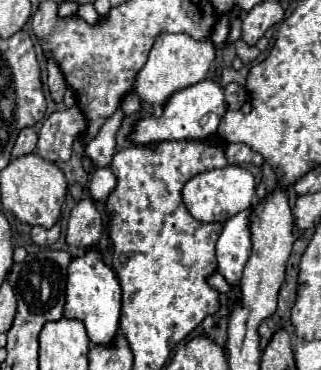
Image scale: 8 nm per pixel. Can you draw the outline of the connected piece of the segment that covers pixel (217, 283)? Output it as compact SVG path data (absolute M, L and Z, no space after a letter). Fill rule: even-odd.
M213 272L211 276L207 276L207 282L209 282L215 290L219 290L219 292L229 292L229 290L231 290L231 286L227 284L227 280L225 280L219 272Z

